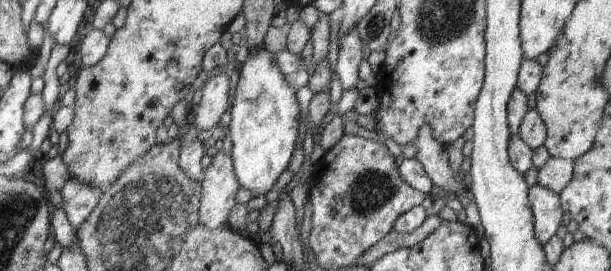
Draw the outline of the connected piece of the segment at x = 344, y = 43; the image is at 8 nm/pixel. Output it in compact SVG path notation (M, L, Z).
M353 27L340 38L338 46L339 50L335 72L341 81L344 91L353 88L357 84L357 79L359 78L358 68L363 58L362 50L364 44L358 35L358 30Z

